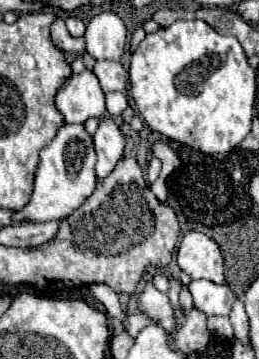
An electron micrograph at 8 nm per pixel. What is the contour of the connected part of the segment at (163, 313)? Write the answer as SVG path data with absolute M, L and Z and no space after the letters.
M147 283L143 293L139 295L139 307L149 317L157 319L161 327L165 327L165 329L173 329L175 327L175 319L173 319L173 309L169 305L169 297L165 293L157 291L151 283Z

